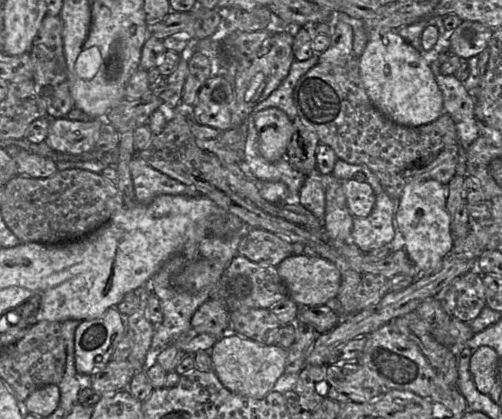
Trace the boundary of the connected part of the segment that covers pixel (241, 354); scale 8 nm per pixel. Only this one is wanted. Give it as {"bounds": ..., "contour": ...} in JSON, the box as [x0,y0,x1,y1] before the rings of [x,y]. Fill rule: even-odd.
{"bounds":[210,332,288,399],"contour":[[[228,332],[212,347],[210,356],[214,373],[225,388],[237,395],[261,399],[273,391],[276,382],[283,375],[288,350],[279,345],[262,345],[235,332]]]}

